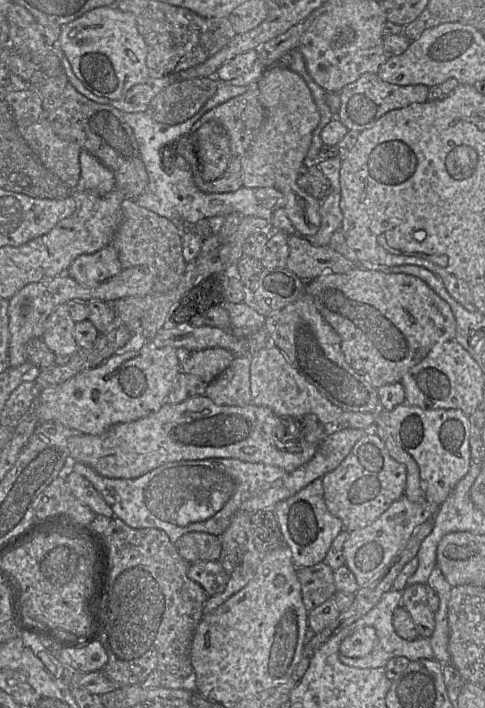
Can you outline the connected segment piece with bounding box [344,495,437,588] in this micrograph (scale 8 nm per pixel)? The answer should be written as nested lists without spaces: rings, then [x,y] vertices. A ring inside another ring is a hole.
[[[405,495],[391,506],[372,524],[350,531],[344,543],[345,565],[354,574],[357,584],[364,587],[379,577],[383,569],[404,549],[418,526],[433,520],[437,508],[427,502],[412,502]]]

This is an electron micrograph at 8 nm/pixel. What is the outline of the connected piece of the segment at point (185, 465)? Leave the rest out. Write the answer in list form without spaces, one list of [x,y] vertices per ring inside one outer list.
[[[345,427],[333,431],[318,446],[315,455],[307,464],[291,472],[275,466],[244,462],[234,458],[181,460],[166,463],[135,479],[106,478],[82,463],[70,462],[69,469],[86,478],[111,507],[114,516],[121,519],[126,525],[134,529],[157,528],[163,530],[174,544],[181,536],[187,534],[187,532],[183,532],[182,527],[189,524],[206,521],[212,517],[222,517],[221,533],[223,533],[238,511],[252,514],[261,510],[273,509],[278,502],[292,497],[316,479],[322,478],[336,469],[367,431],[372,430]]]

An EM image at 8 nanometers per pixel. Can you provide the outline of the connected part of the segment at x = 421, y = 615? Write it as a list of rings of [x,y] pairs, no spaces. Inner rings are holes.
[[[412,584],[402,592],[401,605],[409,612],[419,637],[429,639],[435,629],[435,617],[427,597],[427,584]]]

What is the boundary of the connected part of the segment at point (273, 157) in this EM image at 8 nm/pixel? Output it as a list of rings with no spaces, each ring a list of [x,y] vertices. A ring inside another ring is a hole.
[[[285,64],[266,69],[257,82],[258,98],[264,111],[264,120],[242,159],[242,180],[245,188],[272,187],[282,192],[287,203],[284,207],[297,233],[315,235],[321,225],[320,201],[309,195],[297,184],[297,177],[309,150],[312,133],[320,121],[320,113],[305,80]]]

